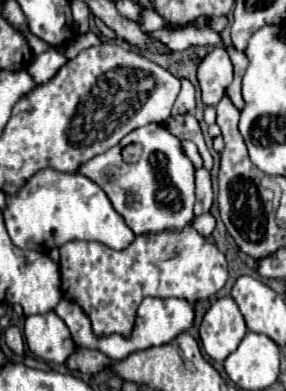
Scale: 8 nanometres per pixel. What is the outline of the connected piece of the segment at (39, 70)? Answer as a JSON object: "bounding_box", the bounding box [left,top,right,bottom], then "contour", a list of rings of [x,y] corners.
{"bounding_box":[29,50,67,84],"contour":[[[47,50],[39,56],[35,56],[33,64],[29,66],[29,74],[33,76],[35,84],[43,84],[43,82],[51,80],[65,62],[67,62],[65,54],[61,54],[57,50]]]}

